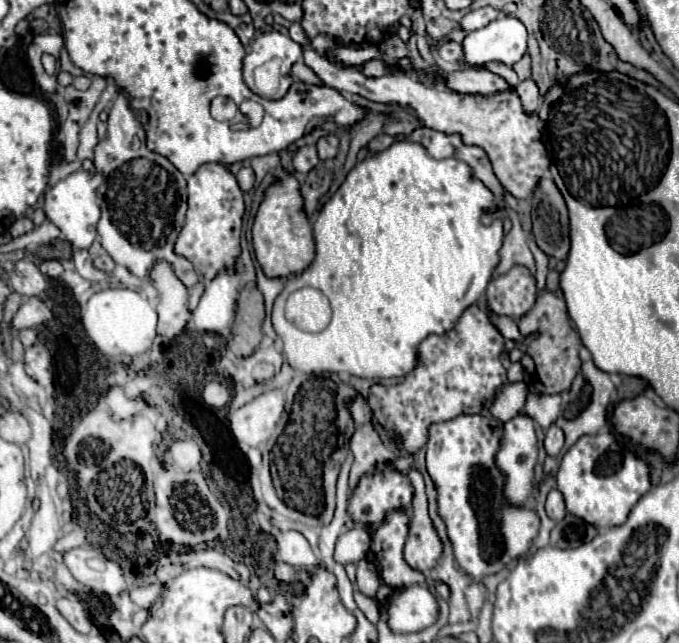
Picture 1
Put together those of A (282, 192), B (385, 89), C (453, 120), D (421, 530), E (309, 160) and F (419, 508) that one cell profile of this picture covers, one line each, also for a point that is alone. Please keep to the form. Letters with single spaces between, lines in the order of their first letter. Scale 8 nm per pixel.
A
B C
D F
E

